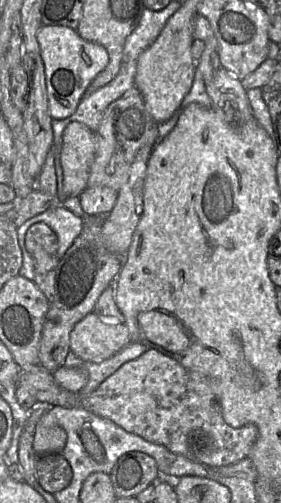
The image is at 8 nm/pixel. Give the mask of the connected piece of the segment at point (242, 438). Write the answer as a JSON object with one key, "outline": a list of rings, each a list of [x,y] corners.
{"outline":[[[148,348],[137,359],[124,363],[116,372],[105,379],[91,394],[81,397],[60,387],[53,373],[40,364],[21,372],[18,383],[33,393],[39,404],[64,408],[83,407],[93,414],[114,422],[125,431],[138,435],[149,442],[160,444],[169,451],[210,467],[229,466],[248,457],[258,437],[258,428],[247,424],[240,428],[229,426],[223,419],[219,402],[209,381],[200,373],[183,367],[173,358],[157,349]]]}

